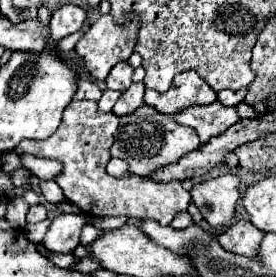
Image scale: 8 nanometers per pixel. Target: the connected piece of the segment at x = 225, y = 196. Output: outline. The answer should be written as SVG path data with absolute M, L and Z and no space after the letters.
M225 174L205 180L195 184L189 194L211 226L227 226L233 218L235 202L239 198L239 178L235 174Z

